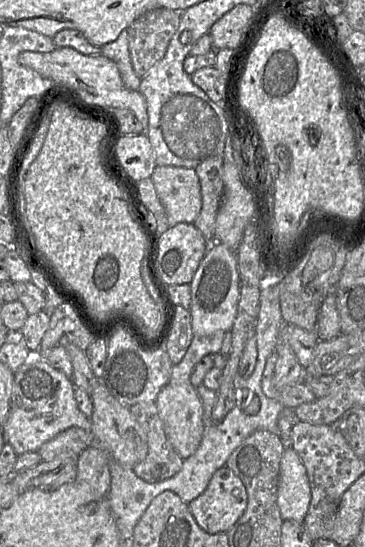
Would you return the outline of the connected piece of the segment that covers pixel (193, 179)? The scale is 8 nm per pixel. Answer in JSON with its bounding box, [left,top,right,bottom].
[151,166,202,227]

